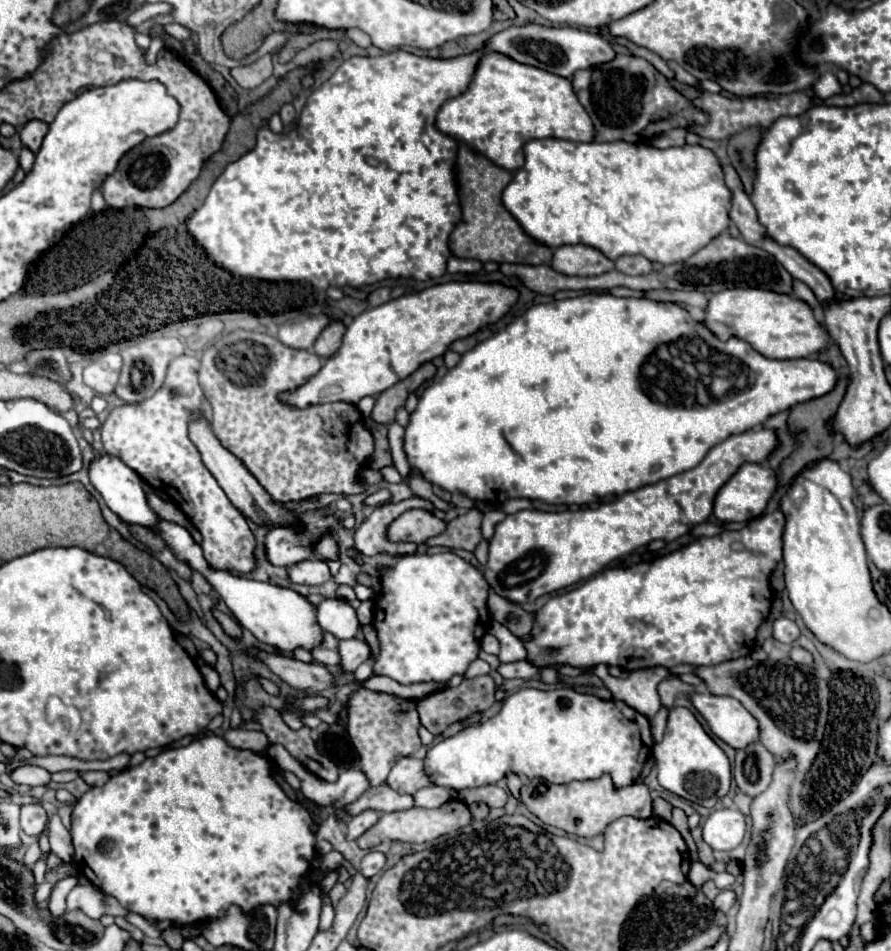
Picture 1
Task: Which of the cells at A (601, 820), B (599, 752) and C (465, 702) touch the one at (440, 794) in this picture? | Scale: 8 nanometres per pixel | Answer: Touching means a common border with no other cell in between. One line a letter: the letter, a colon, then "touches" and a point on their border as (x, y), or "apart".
A: apart
B: touches (445, 787)
C: apart

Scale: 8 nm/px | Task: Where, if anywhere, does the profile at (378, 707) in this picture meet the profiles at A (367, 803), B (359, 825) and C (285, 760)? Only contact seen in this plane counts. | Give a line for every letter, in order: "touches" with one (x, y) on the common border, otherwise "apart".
A: touches (377, 785)
B: apart
C: touches (364, 774)

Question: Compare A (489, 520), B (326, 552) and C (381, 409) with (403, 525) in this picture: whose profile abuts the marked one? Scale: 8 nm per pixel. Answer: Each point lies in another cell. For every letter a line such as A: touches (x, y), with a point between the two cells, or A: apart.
A: apart
B: apart
C: apart

